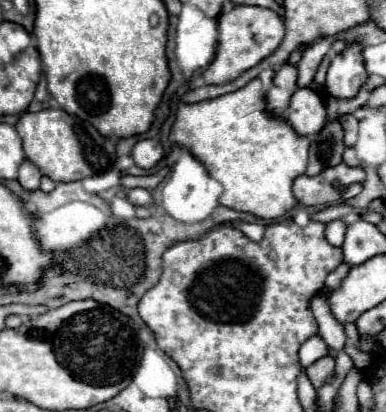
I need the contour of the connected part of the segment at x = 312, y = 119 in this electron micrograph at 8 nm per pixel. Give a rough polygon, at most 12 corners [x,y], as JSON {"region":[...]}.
{"region":[[311,88],[291,96],[285,118],[299,136],[327,122],[325,102]]}

